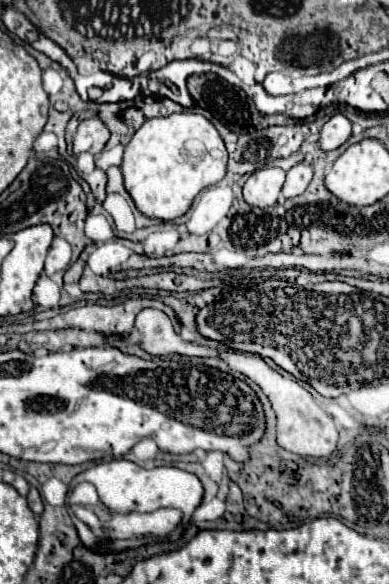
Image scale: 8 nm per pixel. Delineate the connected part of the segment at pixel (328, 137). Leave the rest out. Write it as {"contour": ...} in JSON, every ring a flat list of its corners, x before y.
{"contour":[[337,113,321,127,319,145,323,151,331,151,341,147,349,137,351,137,351,121,343,113]]}

